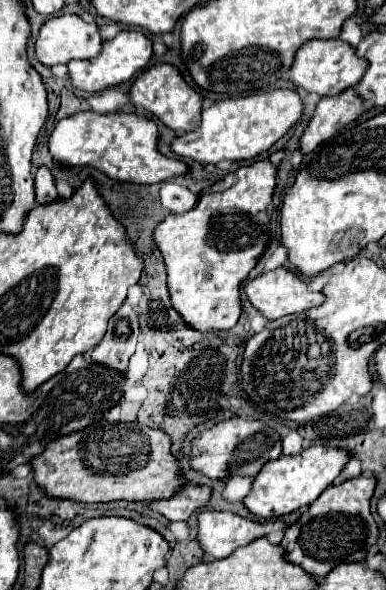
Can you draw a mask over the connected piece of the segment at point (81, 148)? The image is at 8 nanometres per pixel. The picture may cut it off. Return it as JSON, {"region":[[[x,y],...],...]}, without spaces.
{"region":[[[79,112],[57,122],[49,138],[49,152],[55,160],[67,166],[93,166],[113,180],[139,182],[139,184],[159,184],[175,176],[185,176],[189,166],[181,160],[167,158],[157,148],[159,130],[151,118],[115,112]]]}

